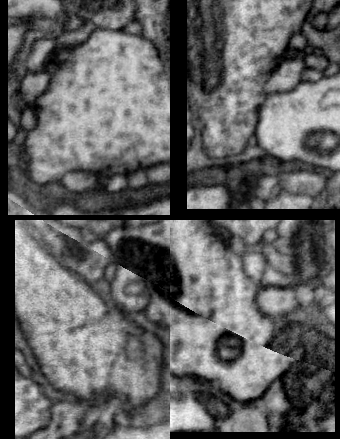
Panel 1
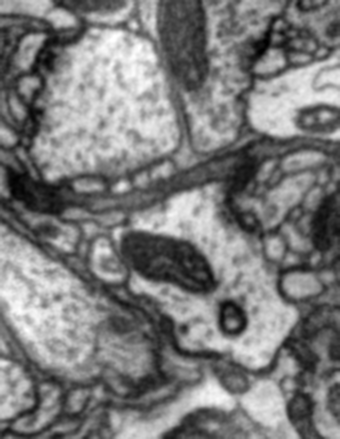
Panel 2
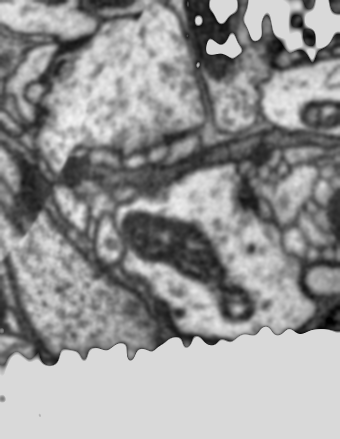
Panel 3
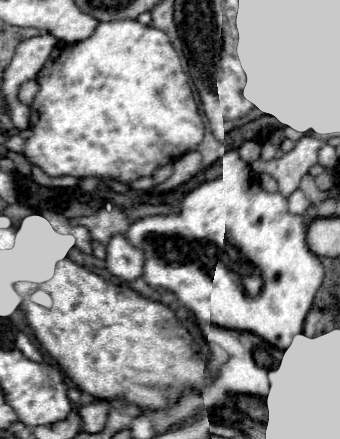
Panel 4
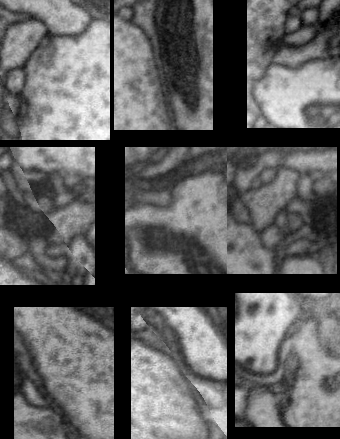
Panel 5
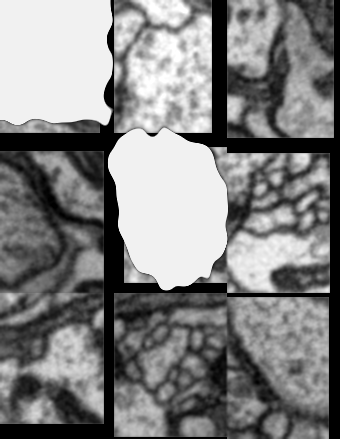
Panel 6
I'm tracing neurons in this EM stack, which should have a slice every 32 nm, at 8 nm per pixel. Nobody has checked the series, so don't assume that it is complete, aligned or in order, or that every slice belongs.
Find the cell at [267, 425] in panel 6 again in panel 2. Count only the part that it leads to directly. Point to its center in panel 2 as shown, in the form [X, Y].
[75, 402]

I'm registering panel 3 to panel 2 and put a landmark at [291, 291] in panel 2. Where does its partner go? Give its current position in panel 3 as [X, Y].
[316, 286]

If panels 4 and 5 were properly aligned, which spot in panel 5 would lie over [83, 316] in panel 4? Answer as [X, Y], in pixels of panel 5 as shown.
[87, 363]

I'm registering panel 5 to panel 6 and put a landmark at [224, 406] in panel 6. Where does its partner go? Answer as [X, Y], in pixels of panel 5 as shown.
[330, 251]

